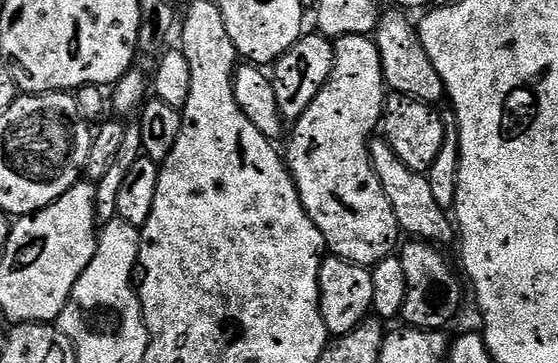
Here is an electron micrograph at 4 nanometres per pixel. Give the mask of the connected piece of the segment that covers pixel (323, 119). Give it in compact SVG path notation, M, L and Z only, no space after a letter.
M368 35L337 37L334 44L336 58L330 79L326 79L322 91L314 95L310 107L306 107L304 114L291 126L287 138L286 164L288 172L296 180L296 190L310 219L314 219L318 231L322 231L325 246L335 256L350 263L371 267L393 256L397 248L396 240L402 237L400 224L390 207L390 199L386 199L386 191L382 191L382 183L374 171L368 150L368 143L377 132L384 115L386 86L382 75L382 59L378 55L375 40Z

